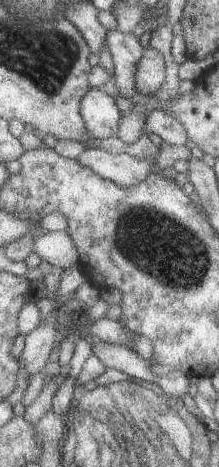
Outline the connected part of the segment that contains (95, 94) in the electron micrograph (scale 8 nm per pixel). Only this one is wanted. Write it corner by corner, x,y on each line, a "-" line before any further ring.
93,87
83,99
83,116
90,133
96,139
119,135
124,115
114,98
103,88

